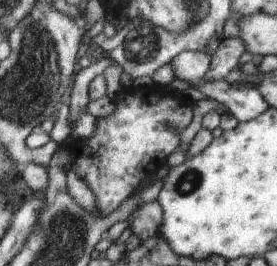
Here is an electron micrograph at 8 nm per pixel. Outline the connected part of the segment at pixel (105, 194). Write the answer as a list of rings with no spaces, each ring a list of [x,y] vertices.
[[[154,84],[141,88],[123,88],[116,104],[116,111],[107,117],[97,119],[94,135],[88,139],[75,140],[67,143],[69,161],[65,164],[65,172],[74,173],[87,186],[89,194],[96,199],[96,209],[102,216],[112,214],[149,175],[167,164],[169,155],[180,145],[176,129],[184,129],[193,117],[192,102],[188,101],[182,93],[168,93],[164,87],[168,85]]]

